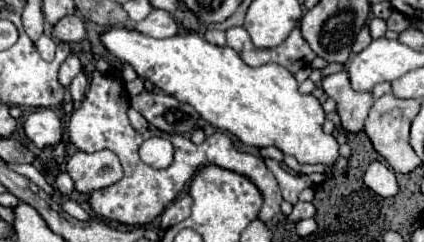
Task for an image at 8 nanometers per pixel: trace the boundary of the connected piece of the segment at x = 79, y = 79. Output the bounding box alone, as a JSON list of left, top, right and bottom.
[69,69,89,101]

